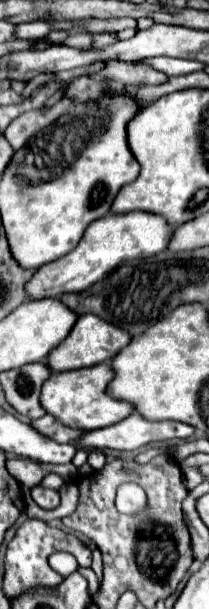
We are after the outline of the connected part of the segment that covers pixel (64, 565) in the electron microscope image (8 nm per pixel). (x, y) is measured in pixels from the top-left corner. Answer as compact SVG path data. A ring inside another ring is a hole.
M56 552L56 554L52 554L48 560L50 560L50 566L52 566L56 572L60 572L62 576L68 576L68 574L72 574L74 570L78 570L76 558L74 558L72 554L68 554L68 552Z

